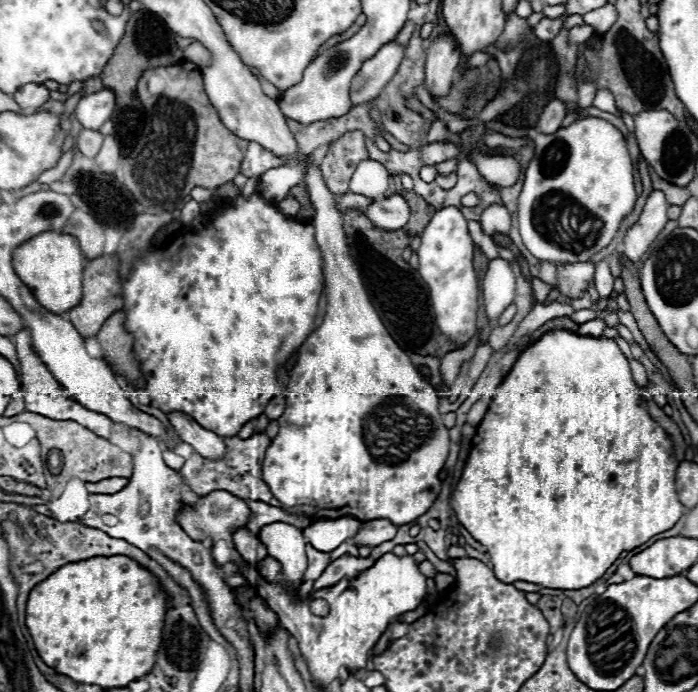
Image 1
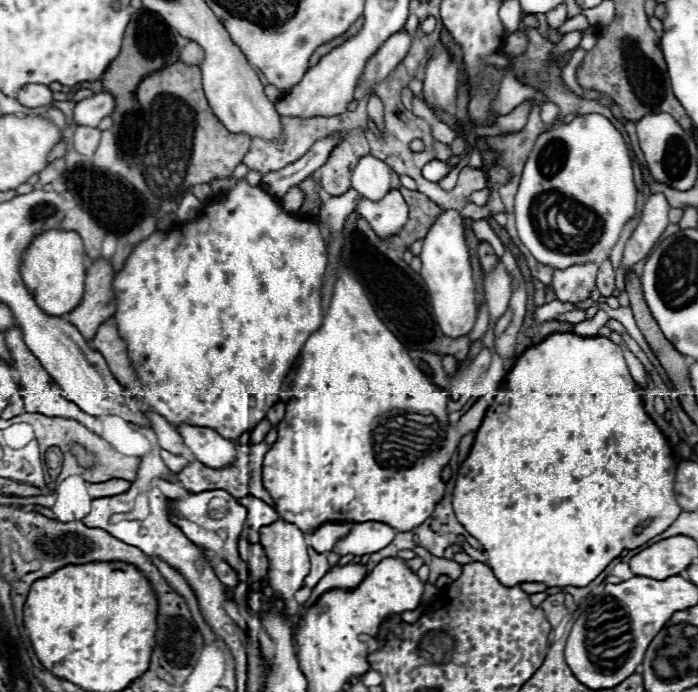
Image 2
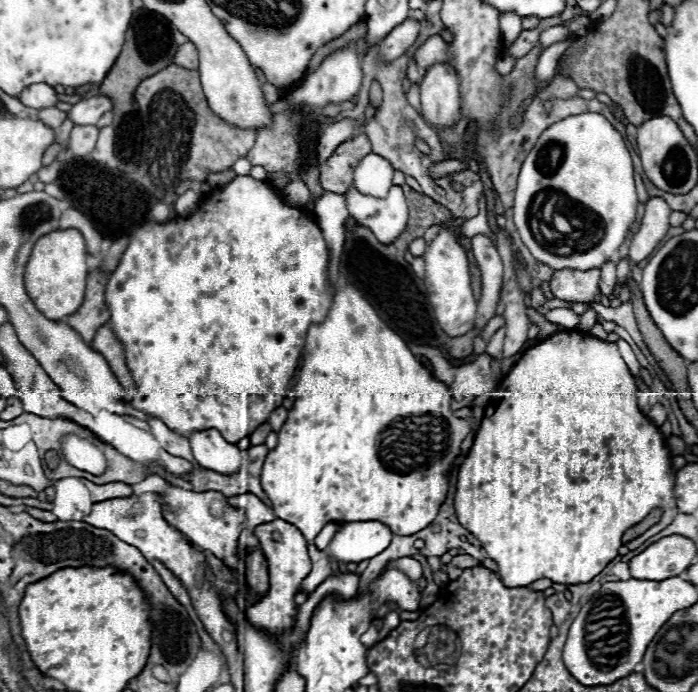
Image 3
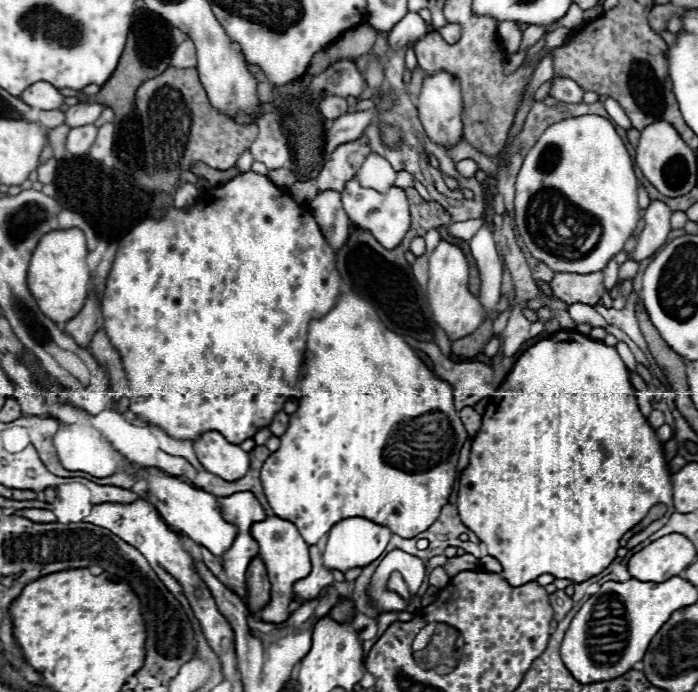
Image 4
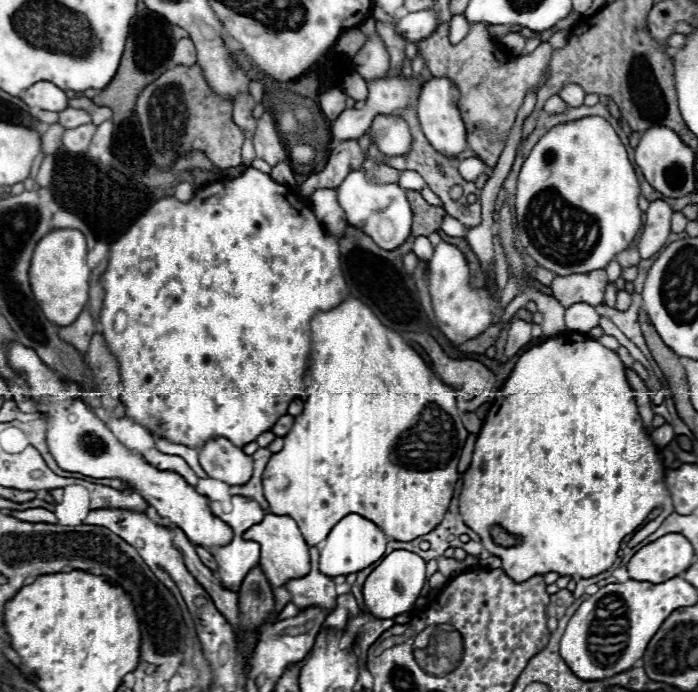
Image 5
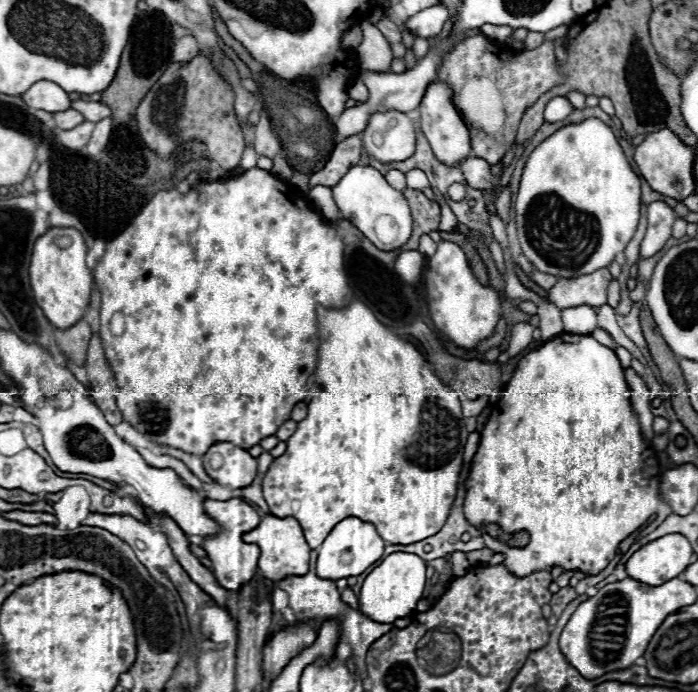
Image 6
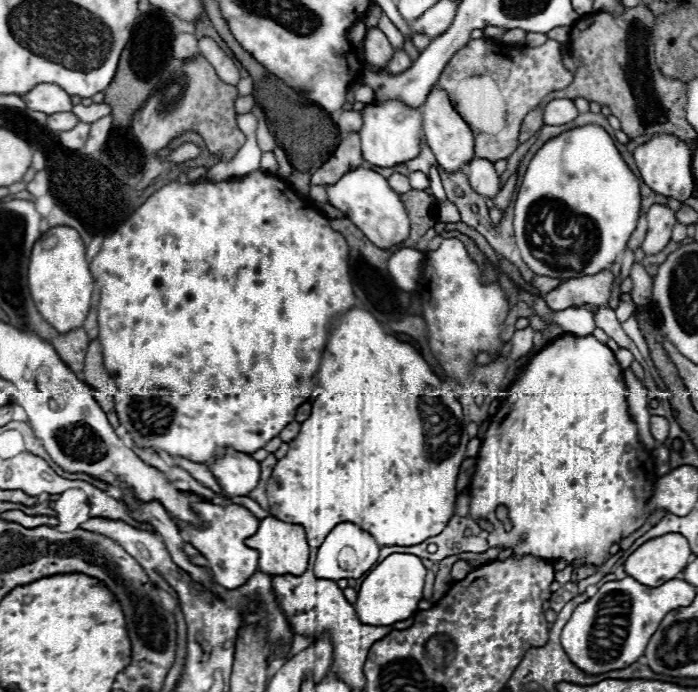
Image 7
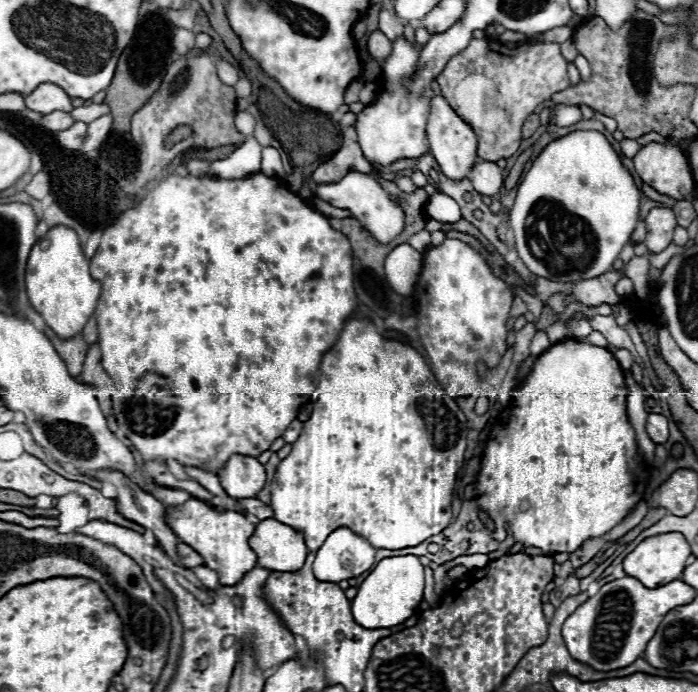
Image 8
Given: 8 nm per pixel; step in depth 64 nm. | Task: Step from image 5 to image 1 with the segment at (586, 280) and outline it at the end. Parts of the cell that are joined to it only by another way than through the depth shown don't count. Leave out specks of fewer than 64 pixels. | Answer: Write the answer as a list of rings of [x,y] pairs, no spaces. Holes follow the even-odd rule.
[[[574,262],[574,264],[556,264],[558,266],[558,284],[562,296],[576,298],[582,292],[586,292],[588,284],[594,276],[594,264],[590,262]]]

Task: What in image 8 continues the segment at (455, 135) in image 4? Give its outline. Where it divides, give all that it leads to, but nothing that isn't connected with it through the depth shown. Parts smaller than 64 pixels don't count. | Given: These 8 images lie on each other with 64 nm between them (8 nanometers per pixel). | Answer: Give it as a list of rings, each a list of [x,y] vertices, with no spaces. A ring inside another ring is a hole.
[[[434,94],[430,100],[430,112],[428,112],[428,122],[426,122],[426,136],[430,144],[430,152],[434,154],[436,162],[440,164],[442,174],[446,174],[452,180],[466,178],[472,166],[478,162],[476,156],[476,134],[472,128],[444,102],[442,94]]]

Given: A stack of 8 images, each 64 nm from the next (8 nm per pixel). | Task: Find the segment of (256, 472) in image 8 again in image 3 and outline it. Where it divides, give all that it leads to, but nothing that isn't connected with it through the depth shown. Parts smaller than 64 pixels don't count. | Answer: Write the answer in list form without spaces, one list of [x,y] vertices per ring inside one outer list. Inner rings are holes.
[[[196,430],[188,434],[192,454],[202,468],[232,474],[240,470],[242,456],[236,444],[226,442],[218,430]]]

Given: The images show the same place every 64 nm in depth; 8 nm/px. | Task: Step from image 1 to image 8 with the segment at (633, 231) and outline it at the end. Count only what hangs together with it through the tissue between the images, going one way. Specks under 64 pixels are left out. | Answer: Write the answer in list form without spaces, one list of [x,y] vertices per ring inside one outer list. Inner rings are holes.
[[[652,208],[646,216],[646,246],[648,252],[662,252],[672,242],[672,232],[676,228],[676,218],[670,208]]]

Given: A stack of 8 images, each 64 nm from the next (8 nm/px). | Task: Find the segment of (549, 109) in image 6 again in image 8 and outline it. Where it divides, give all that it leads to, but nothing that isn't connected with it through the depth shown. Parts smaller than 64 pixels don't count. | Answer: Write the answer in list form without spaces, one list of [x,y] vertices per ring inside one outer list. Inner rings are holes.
[[[554,104],[554,110],[550,114],[550,122],[556,126],[572,126],[582,118],[580,110],[576,106],[560,106]]]

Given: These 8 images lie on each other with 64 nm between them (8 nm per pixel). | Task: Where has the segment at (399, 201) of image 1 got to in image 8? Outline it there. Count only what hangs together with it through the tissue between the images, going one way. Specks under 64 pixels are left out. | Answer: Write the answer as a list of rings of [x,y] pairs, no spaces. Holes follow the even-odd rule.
[[[348,172],[342,180],[332,184],[318,184],[316,196],[320,200],[330,202],[336,208],[344,208],[352,212],[352,218],[356,218],[380,244],[390,244],[396,236],[404,230],[404,210],[392,202],[390,194],[382,188],[376,174],[362,174],[362,172]]]

